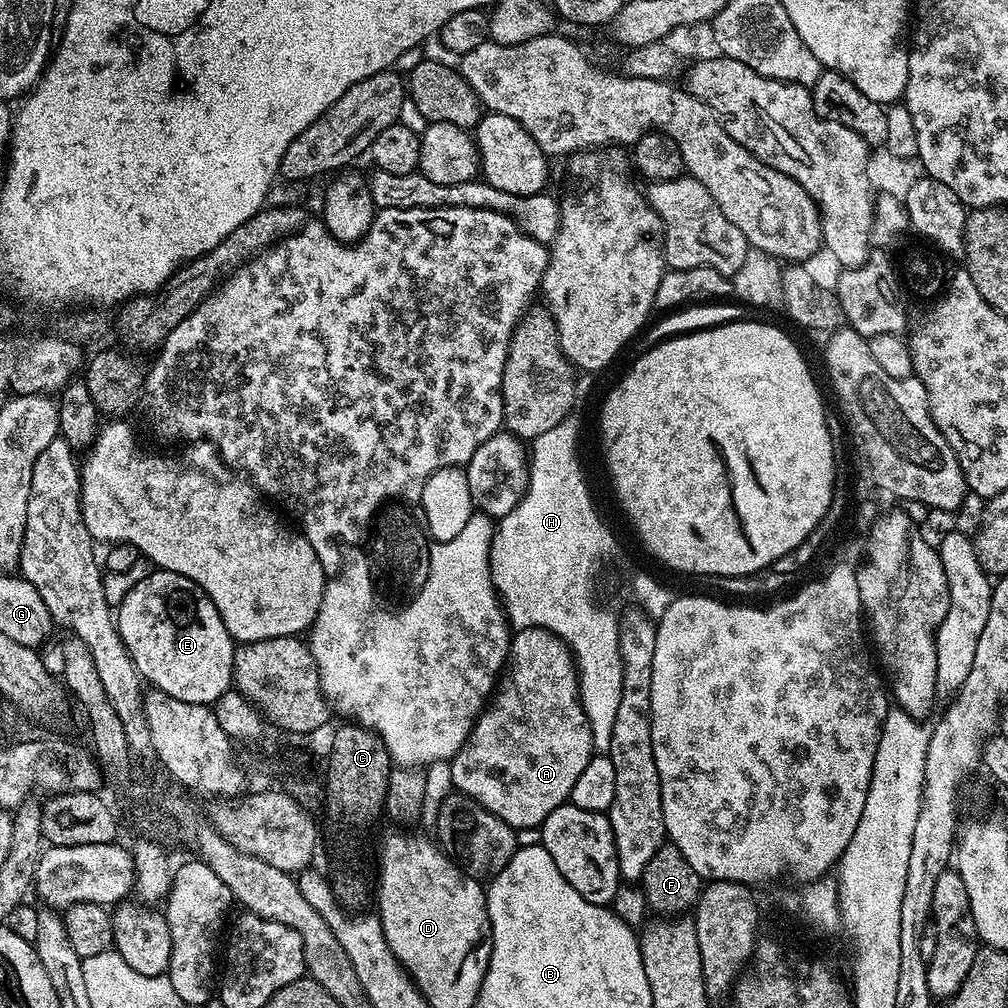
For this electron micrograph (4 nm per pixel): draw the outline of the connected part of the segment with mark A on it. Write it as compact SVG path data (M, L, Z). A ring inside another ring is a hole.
M540 628L519 629L511 637L508 645L508 659L505 663L504 671L498 677L498 683L490 703L480 713L480 718L475 726L473 726L468 740L458 750L458 754L452 757L450 761L453 774L453 789L464 796L474 798L474 802L478 802L483 808L490 810L490 814L502 818L502 822L506 822L512 828L517 830L532 828L532 830L536 830L544 823L547 816L554 814L554 810L558 810L562 805L569 803L572 791L574 790L574 782L578 782L578 777L582 774L582 770L586 770L586 762L590 762L593 755L592 734L586 714L580 705L580 684L576 680L576 665L572 659L572 653L564 645L564 641L559 640L558 637L550 632L544 632Z

